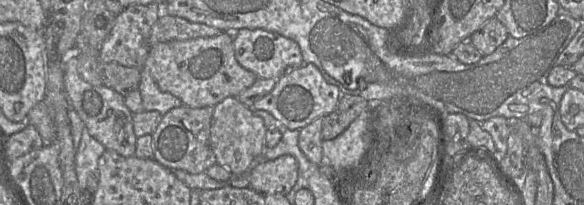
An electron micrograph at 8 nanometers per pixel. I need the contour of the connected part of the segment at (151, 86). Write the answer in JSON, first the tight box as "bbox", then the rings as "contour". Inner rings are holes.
{"bbox":[138,68,183,115],"contour":[[[141,68],[138,90],[144,111],[157,111],[161,115],[165,115],[168,111],[183,105],[179,98],[161,91],[149,71],[144,68]]]}

